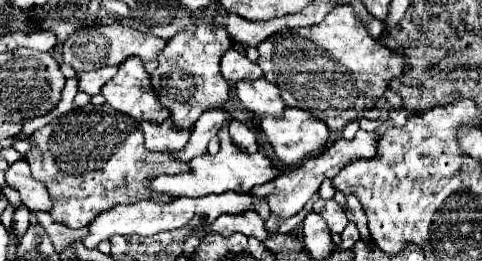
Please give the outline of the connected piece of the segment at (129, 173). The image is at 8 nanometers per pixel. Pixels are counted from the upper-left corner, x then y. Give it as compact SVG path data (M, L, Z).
M88 104L86 108L90 110L72 110L68 114L62 114L60 118L54 118L50 124L46 124L44 128L36 130L30 136L30 144L32 150L26 156L26 162L30 164L32 176L40 182L46 184L50 198L52 198L52 210L50 216L54 218L54 222L66 224L68 228L82 228L88 226L100 212L106 212L118 204L134 204L140 200L152 200L156 204L166 204L176 200L170 194L162 194L162 192L154 192L150 188L152 180L160 174L182 174L182 172L190 172L190 164L180 162L176 158L172 158L170 154L162 154L162 152L150 152L144 146L144 134L140 128L140 122L130 118L128 114L122 114L110 106L94 106Z

